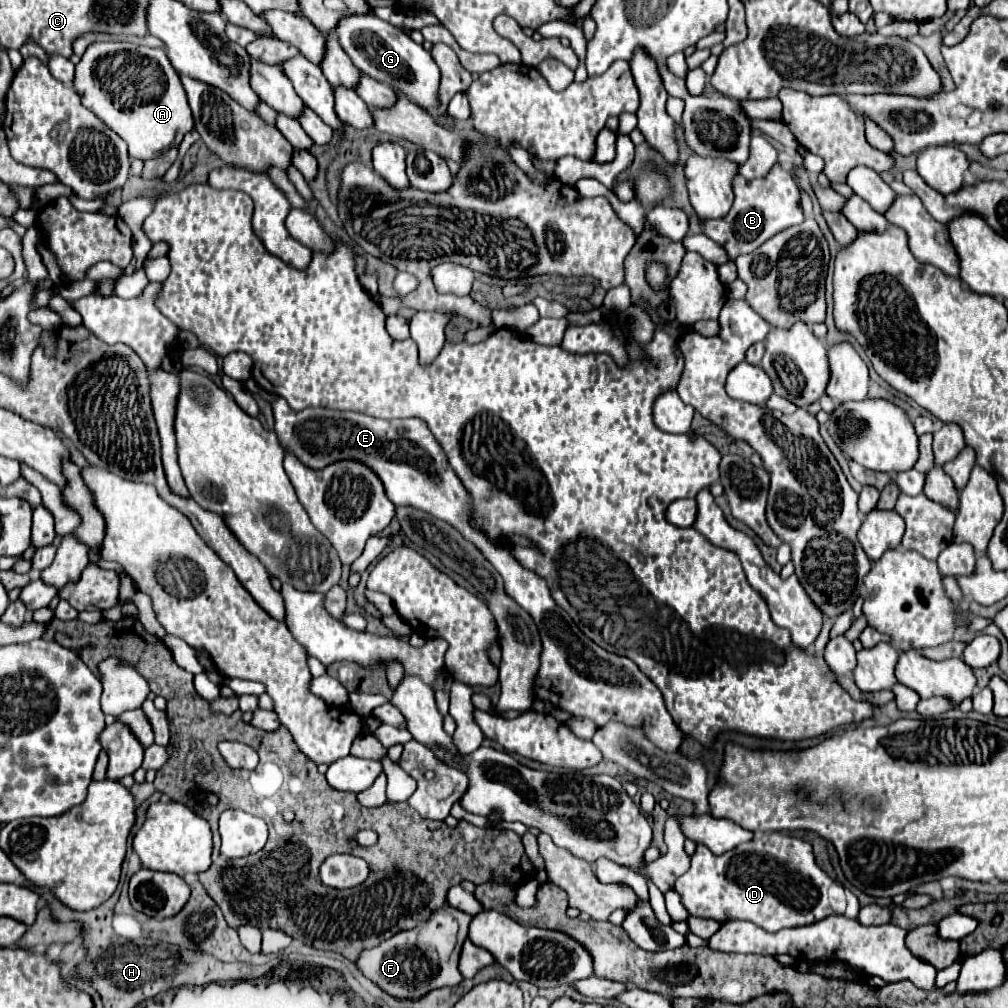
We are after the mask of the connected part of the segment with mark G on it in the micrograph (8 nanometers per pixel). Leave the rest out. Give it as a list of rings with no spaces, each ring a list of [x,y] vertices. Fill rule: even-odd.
[[[350,14],[348,18],[340,18],[336,34],[340,46],[344,48],[344,52],[350,56],[350,60],[360,72],[388,86],[400,88],[400,92],[420,108],[438,106],[440,70],[436,62],[430,58],[430,54],[422,48],[422,44],[416,44],[402,30],[398,30],[386,20],[380,20],[374,14]]]

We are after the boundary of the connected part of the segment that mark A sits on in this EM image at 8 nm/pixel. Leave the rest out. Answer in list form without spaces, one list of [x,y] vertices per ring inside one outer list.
[[[94,42],[86,48],[82,60],[76,64],[74,90],[80,94],[80,100],[88,110],[92,110],[104,124],[122,136],[122,140],[128,144],[130,158],[154,158],[156,154],[178,146],[184,134],[194,130],[192,110],[188,106],[184,86],[162,48],[138,46],[132,42]]]

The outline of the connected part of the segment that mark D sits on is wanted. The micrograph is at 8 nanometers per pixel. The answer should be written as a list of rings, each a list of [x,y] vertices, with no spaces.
[[[760,832],[750,842],[738,844],[734,850],[728,850],[720,856],[712,854],[704,844],[698,844],[692,856],[690,870],[676,880],[676,892],[680,894],[682,904],[692,916],[712,918],[720,924],[732,920],[748,920],[768,932],[778,932],[782,928],[814,924],[822,918],[836,914],[828,902],[828,888],[832,884],[834,880],[816,864],[812,846],[808,842],[786,836],[782,832]]]

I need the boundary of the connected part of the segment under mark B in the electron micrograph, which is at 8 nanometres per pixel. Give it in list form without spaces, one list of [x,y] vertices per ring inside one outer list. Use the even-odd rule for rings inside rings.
[[[774,164],[764,178],[746,180],[742,176],[736,176],[732,182],[732,188],[734,188],[734,204],[728,216],[720,220],[700,218],[702,234],[712,238],[716,244],[720,244],[726,250],[730,260],[736,260],[742,254],[754,252],[774,234],[794,224],[802,224],[804,220],[802,208],[800,208],[800,190],[792,180],[792,176],[786,170],[782,170],[780,164]]]

